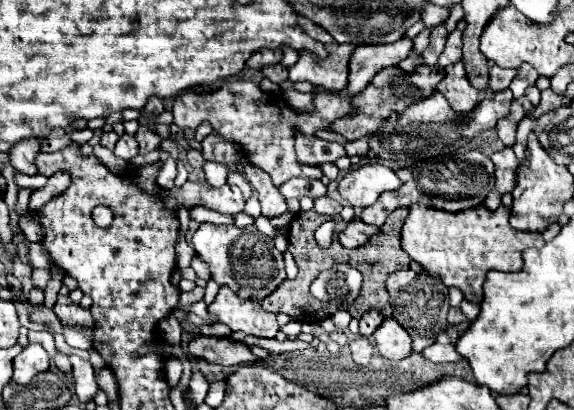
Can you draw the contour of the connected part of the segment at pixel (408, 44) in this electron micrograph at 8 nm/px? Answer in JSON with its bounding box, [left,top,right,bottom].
[332,40,412,98]

